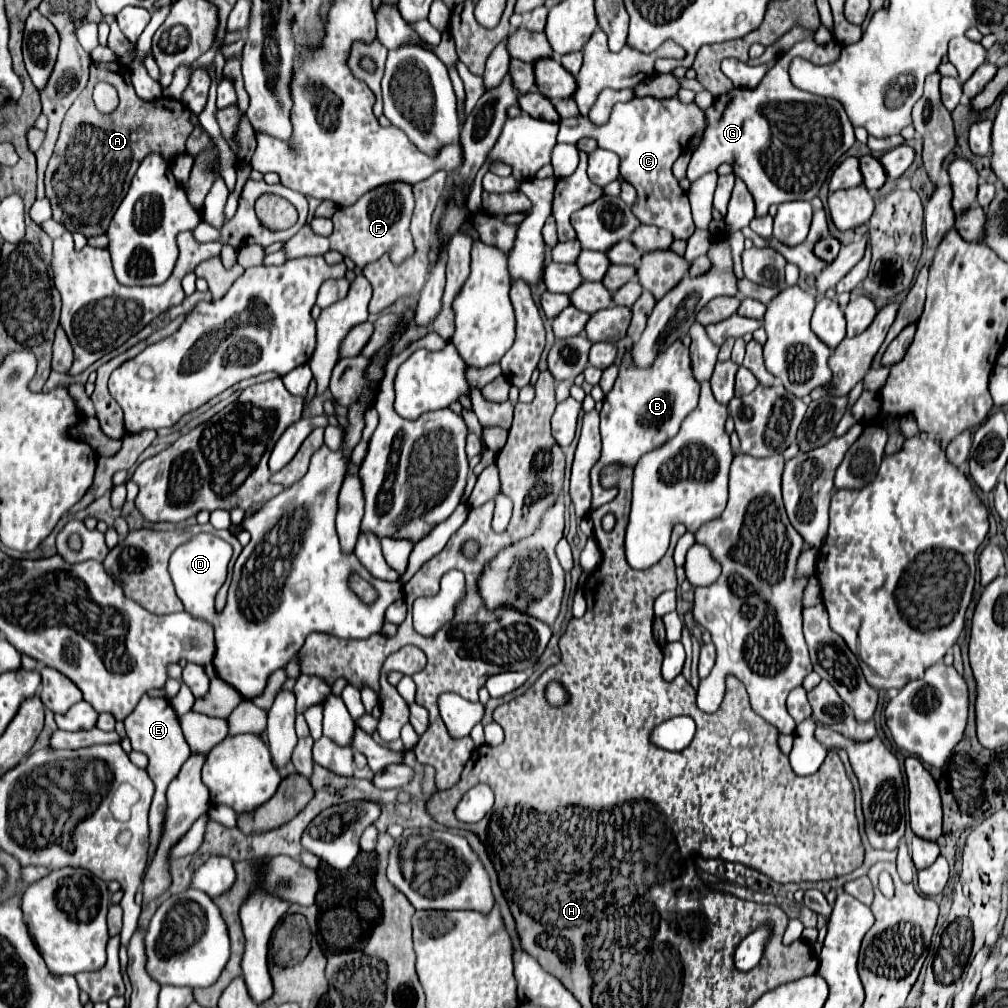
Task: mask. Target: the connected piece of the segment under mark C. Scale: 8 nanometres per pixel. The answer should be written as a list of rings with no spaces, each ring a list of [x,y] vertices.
[[[635,97],[627,103],[617,103],[605,125],[593,125],[589,117],[583,115],[561,119],[557,141],[575,145],[579,139],[591,137],[601,149],[617,153],[621,159],[621,177],[627,183],[631,183],[637,191],[633,215],[645,225],[667,229],[673,235],[673,239],[689,239],[695,231],[695,225],[687,192],[681,191],[681,187],[669,187],[669,173],[695,131],[705,131],[705,115],[695,103],[685,105],[677,97]]]

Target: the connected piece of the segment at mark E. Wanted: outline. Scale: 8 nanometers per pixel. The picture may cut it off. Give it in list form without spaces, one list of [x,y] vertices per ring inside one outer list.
[[[149,695],[141,697],[139,705],[125,719],[125,729],[127,729],[127,737],[131,739],[133,749],[141,751],[149,757],[147,775],[155,783],[155,797],[153,797],[153,803],[149,809],[149,851],[147,851],[147,865],[149,865],[149,861],[153,859],[153,853],[157,851],[161,835],[163,835],[163,819],[165,819],[165,809],[167,809],[167,799],[165,799],[167,785],[177,777],[183,761],[191,755],[191,751],[183,737],[177,715],[165,699],[153,699]]]

